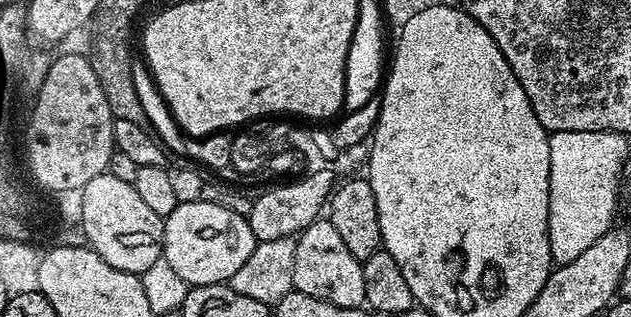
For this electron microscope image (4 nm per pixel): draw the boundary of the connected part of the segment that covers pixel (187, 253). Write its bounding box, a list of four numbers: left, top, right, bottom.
[164,202,257,286]

